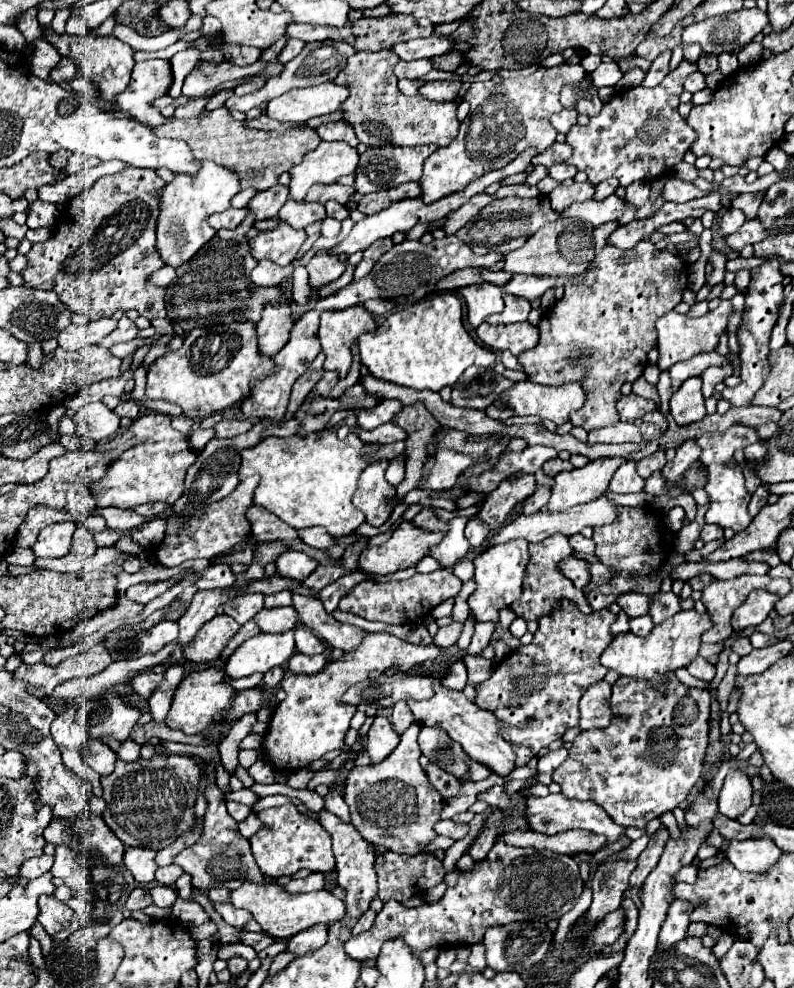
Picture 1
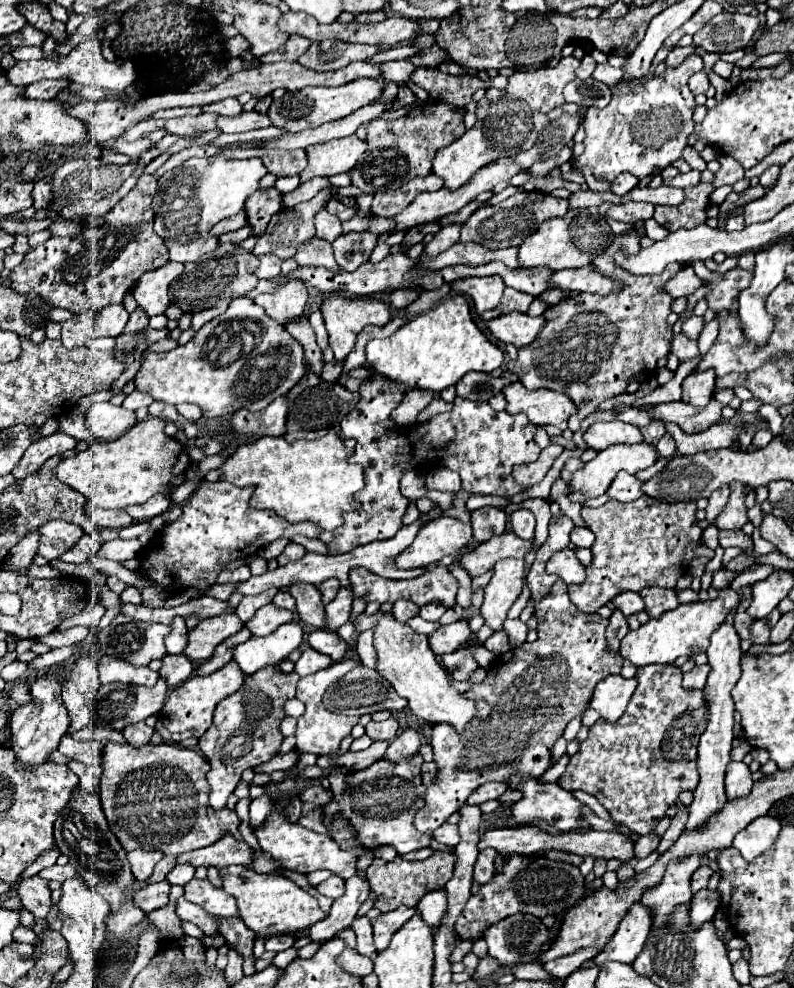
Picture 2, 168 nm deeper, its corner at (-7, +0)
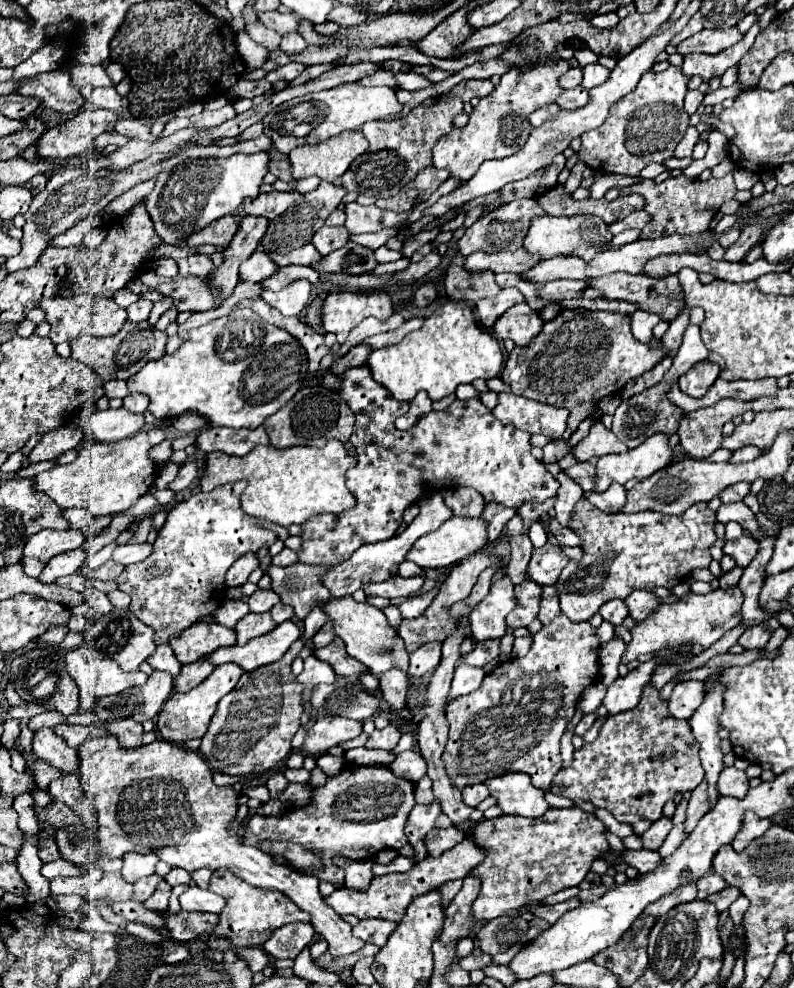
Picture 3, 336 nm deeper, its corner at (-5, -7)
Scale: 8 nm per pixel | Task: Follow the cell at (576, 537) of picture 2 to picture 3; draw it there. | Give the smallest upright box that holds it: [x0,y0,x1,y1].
[548,520,580,546]

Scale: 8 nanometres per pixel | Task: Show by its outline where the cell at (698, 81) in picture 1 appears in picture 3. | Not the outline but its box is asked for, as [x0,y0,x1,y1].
[684,90,704,114]

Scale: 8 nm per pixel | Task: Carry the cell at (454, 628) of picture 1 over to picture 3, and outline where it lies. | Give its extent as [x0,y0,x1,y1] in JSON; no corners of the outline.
[408,642,442,678]

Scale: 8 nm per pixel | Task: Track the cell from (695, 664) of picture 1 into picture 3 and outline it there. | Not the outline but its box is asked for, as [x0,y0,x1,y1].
[668,682,704,720]

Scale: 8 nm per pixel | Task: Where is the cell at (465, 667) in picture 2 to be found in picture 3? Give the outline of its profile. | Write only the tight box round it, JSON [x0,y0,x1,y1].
[462,640,500,666]

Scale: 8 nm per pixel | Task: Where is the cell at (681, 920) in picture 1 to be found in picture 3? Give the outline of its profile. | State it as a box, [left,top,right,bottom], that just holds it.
[708,886,742,912]

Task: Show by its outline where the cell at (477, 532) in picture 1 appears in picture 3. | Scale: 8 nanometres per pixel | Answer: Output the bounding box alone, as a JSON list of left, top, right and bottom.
[482,502,516,542]

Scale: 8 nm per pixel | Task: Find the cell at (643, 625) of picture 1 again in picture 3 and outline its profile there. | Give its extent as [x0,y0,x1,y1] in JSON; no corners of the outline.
[614,618,636,644]

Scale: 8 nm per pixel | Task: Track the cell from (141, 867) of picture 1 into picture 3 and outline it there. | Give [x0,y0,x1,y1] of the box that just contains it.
[122,852,158,884]

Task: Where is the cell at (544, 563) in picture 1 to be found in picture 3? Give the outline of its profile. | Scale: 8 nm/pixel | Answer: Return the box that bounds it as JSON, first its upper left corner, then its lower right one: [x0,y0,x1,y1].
[554,470,584,526]

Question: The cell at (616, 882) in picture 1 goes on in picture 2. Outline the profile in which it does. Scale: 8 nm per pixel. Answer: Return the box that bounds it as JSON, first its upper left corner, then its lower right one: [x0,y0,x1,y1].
[622,833,660,867]

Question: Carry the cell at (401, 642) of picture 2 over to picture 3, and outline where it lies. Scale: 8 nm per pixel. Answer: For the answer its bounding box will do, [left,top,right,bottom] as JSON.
[322,596,408,676]

